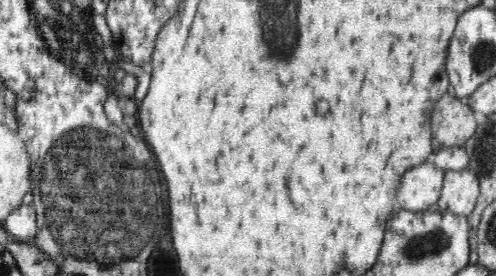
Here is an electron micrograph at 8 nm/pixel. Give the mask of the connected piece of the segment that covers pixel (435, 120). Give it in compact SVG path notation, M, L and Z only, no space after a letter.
M451 91L436 103L430 127L441 147L462 147L477 130L478 124L468 103L458 99Z

